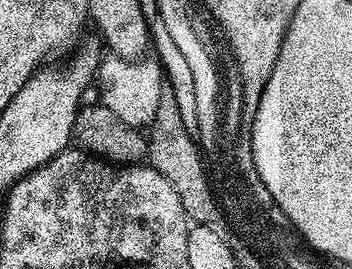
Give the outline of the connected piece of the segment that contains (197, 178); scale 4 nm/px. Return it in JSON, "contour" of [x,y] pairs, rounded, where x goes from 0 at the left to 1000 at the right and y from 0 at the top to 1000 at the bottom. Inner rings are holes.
{"contour":[[[477,323],[466,327],[457,368],[449,375],[446,428],[438,431],[418,517],[415,569],[438,587],[429,625],[452,613],[449,628],[463,628],[457,654],[480,665],[480,680],[491,680],[491,710],[503,710],[514,740],[514,770],[531,762],[543,781],[540,825],[619,859],[631,855],[639,836],[636,788],[605,721],[591,632],[580,625],[580,580],[557,520],[531,494],[497,346]],[[509,673],[520,673],[520,688],[509,688]]]}

